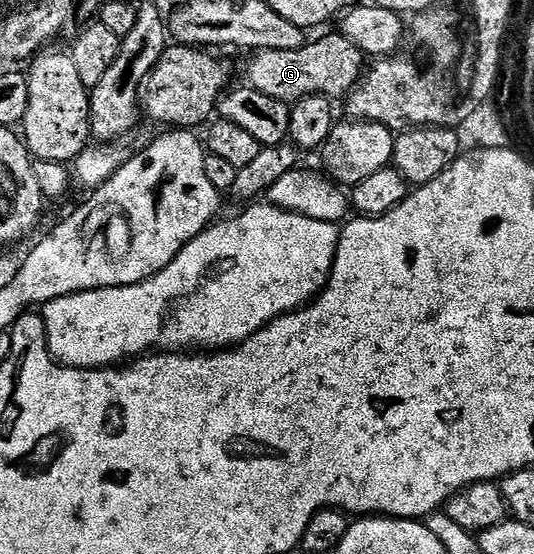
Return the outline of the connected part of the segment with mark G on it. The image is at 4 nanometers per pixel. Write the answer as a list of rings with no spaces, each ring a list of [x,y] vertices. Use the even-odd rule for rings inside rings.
[[[334,31],[314,42],[308,41],[296,50],[264,50],[255,52],[248,65],[249,86],[293,104],[310,95],[324,95],[334,101],[350,95],[366,67],[366,55],[340,31]]]

